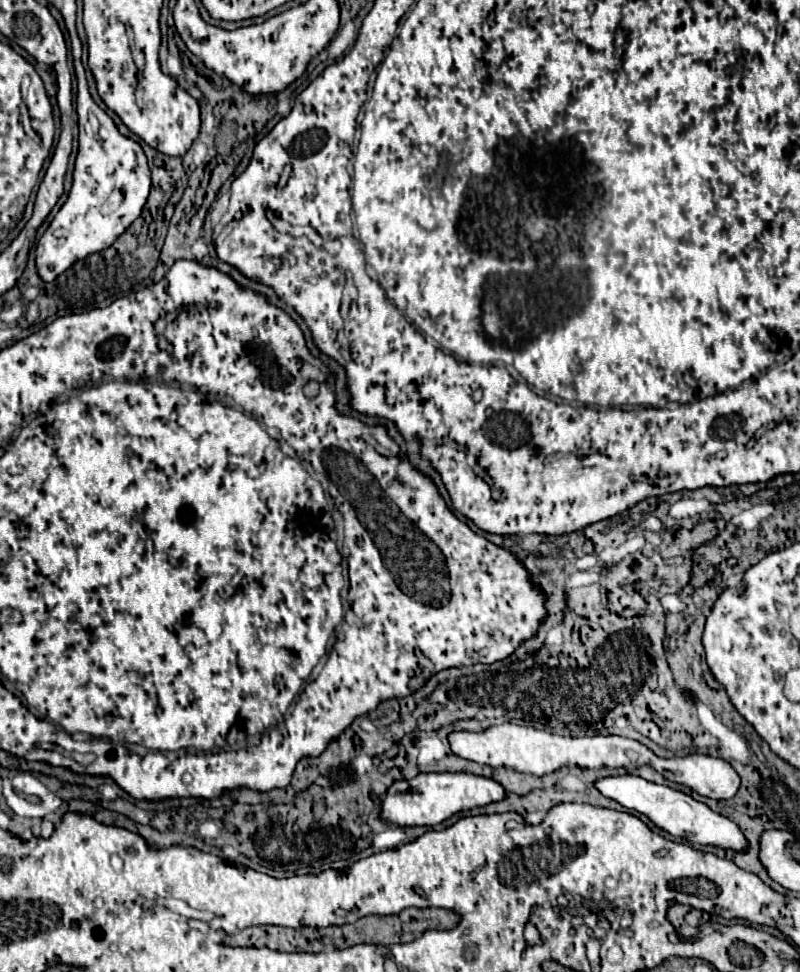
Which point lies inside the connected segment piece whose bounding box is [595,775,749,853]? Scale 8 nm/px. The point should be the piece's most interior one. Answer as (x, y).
(673, 811)

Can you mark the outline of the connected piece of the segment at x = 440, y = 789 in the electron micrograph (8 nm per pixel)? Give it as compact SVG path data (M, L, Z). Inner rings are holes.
M419 773L409 781L403 779L389 787L383 799L381 817L399 827L411 827L411 825L433 827L461 811L497 803L503 801L505 797L507 797L505 787L489 777L479 777L471 773Z

